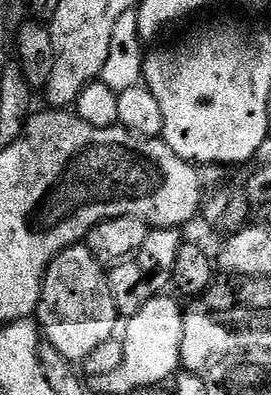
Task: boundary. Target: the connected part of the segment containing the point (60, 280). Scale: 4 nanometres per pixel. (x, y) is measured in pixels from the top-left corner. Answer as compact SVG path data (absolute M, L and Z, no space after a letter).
M82 243L63 251L46 269L36 321L45 344L56 347L64 359L75 363L85 362L86 357L100 347L100 343L115 336L114 324L119 324L120 318L106 274L104 266Z

